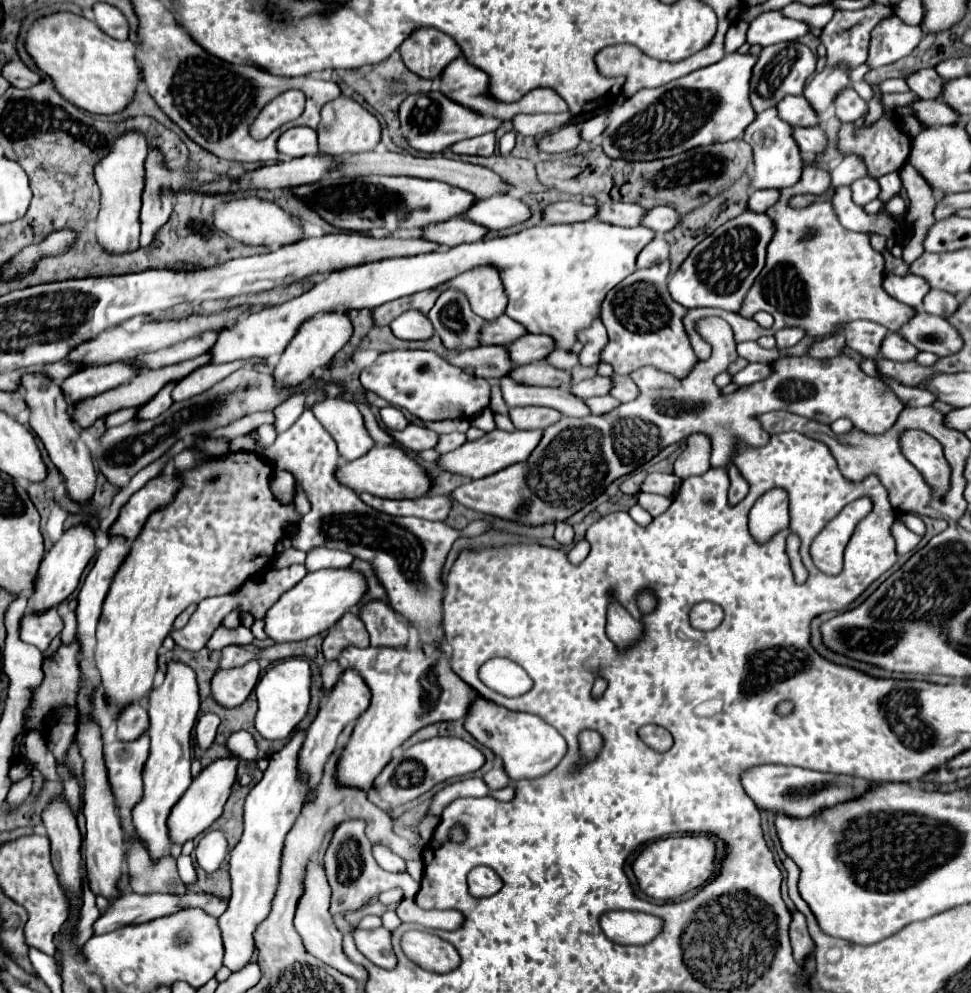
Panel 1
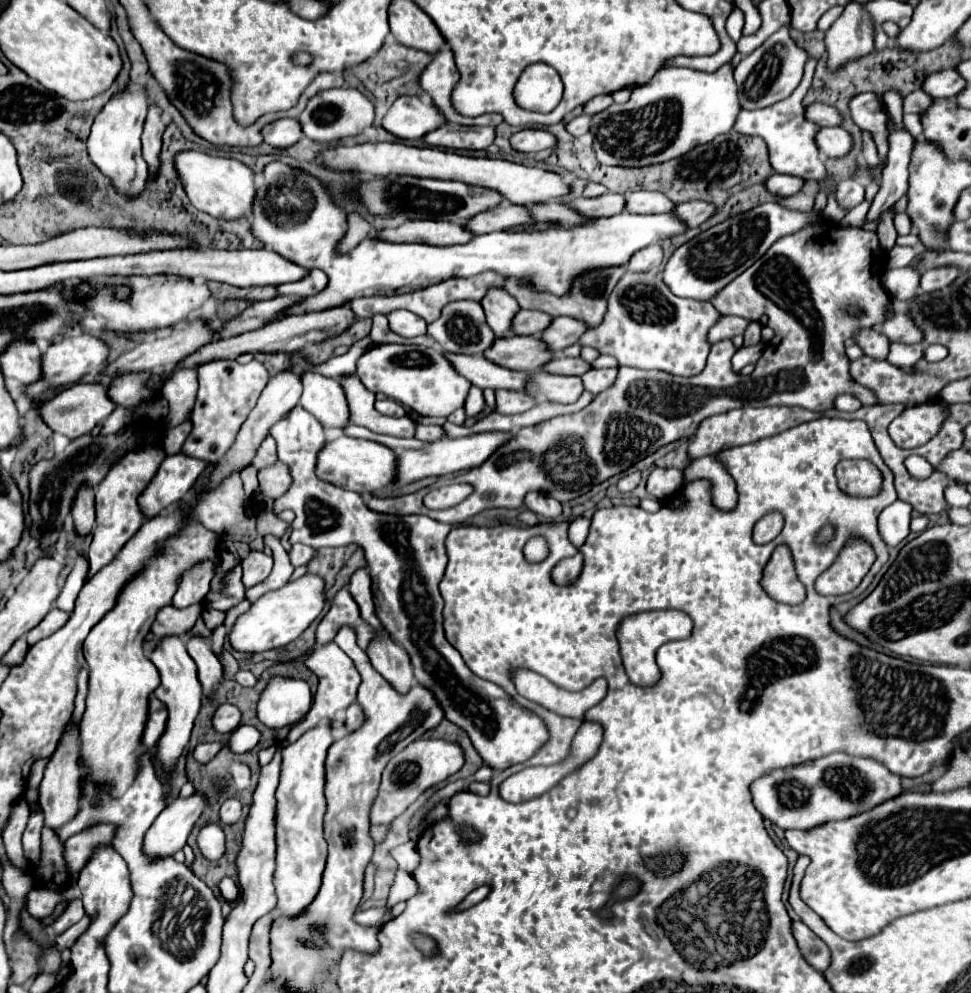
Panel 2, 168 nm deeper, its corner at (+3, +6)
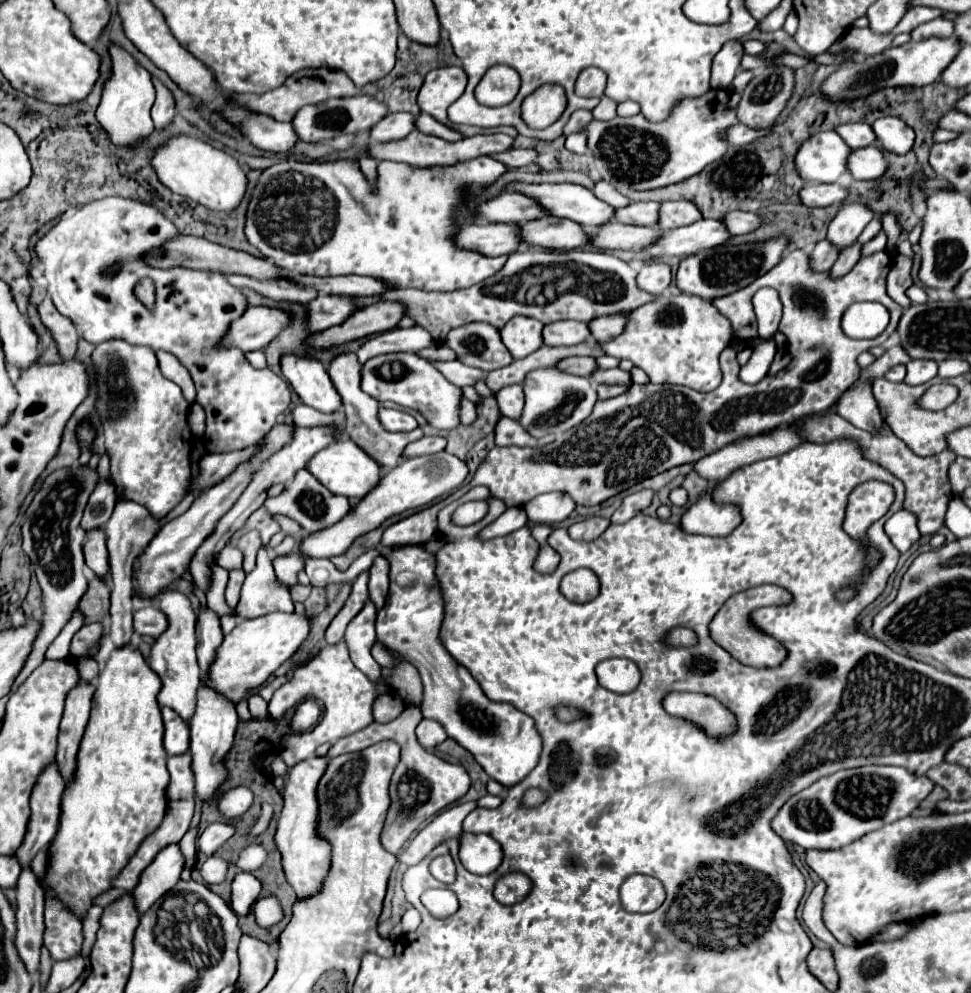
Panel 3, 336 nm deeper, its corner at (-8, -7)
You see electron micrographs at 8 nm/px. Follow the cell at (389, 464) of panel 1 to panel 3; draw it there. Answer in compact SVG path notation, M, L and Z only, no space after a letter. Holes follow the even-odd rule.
M352 440L334 442L332 446L320 450L316 454L316 458L312 458L312 462L308 462L308 470L332 494L340 494L340 496L346 496L346 498L358 498L358 500L368 496L368 492L372 492L382 478L382 466L372 456L368 456L358 444L354 444Z

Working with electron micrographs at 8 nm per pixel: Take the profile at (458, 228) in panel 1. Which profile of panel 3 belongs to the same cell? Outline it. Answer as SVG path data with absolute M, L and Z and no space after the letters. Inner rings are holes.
M544 216L532 222L518 224L518 230L520 230L520 240L524 244L552 248L552 250L572 250L588 242L584 228L566 218Z

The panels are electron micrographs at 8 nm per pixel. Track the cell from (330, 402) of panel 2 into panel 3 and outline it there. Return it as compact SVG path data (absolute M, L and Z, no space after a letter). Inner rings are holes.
M284 356L280 364L284 378L306 406L326 414L332 414L342 406L340 394L318 360L310 356Z

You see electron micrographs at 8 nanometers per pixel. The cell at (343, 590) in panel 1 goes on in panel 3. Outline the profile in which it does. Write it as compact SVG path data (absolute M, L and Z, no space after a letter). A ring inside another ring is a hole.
M272 612L260 618L242 620L228 636L224 636L222 646L216 652L216 660L210 666L210 680L212 688L220 688L228 698L240 702L246 692L262 686L268 676L274 674L292 654L300 648L300 644L308 638L312 628L312 618L308 614L286 614L286 612Z

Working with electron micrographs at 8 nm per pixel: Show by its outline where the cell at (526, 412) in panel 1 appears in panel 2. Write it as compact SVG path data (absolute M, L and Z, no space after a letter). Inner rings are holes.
M497 389L495 391L495 401L497 401L497 411L503 415L515 415L531 409L535 401L527 397L525 393L517 391L507 391L507 389Z

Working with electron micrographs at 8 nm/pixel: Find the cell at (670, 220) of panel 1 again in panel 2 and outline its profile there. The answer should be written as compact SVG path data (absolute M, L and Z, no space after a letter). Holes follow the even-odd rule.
M687 201L687 203L679 203L673 209L673 213L677 213L689 227L699 227L709 217L713 217L713 213L717 213L717 205L707 201Z

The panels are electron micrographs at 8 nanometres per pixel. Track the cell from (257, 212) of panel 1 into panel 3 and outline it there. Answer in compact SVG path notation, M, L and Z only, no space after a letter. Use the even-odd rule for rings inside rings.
M190 136L172 138L162 148L158 148L152 166L166 188L214 212L234 212L246 196L248 178L246 172L240 168L240 164L230 154L216 150L198 138Z

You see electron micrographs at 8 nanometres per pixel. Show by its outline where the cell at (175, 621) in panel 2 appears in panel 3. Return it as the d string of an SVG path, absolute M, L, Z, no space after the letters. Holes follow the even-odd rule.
M142 606L134 612L134 630L138 634L158 638L166 632L166 628L168 628L168 618L162 610L154 606Z

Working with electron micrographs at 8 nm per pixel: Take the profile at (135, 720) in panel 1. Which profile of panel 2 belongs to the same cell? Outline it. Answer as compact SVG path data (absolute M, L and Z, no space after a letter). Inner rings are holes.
M151 695L149 699L149 719L143 733L143 745L149 749L157 743L157 737L161 737L161 729L165 729L165 705L157 701L157 697Z

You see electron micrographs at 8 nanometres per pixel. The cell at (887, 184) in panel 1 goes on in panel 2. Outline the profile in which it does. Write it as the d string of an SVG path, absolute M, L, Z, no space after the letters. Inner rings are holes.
M861 93L851 99L849 113L863 131L871 133L878 155L885 161L889 150L889 113L885 103L875 93Z

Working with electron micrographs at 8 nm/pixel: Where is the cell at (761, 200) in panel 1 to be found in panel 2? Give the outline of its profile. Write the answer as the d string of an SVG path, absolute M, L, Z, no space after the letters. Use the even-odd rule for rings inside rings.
M771 175L765 183L765 187L781 197L791 197L801 191L801 185L805 183L803 177L793 177L793 175Z

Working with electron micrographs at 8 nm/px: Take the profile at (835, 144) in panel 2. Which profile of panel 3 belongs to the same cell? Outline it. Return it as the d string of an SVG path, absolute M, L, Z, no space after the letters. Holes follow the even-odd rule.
M866 146L850 152L848 170L854 176L854 180L874 180L880 178L880 174L884 174L886 162L876 146Z

